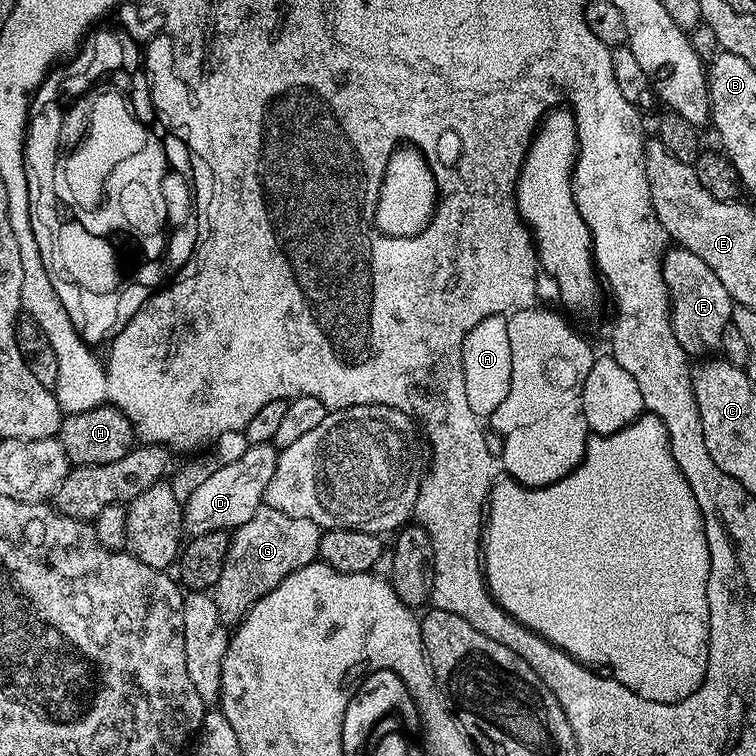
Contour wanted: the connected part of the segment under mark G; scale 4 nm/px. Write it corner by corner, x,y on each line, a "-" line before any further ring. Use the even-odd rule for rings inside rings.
261,506
250,522
235,529
228,541
222,574
211,593
224,625
239,624
254,602
270,594
270,590
274,590
282,578
313,563
320,555
321,531
314,522
310,522
310,518
290,518
290,514
282,514
282,510
267,506

